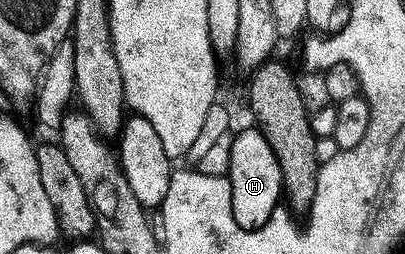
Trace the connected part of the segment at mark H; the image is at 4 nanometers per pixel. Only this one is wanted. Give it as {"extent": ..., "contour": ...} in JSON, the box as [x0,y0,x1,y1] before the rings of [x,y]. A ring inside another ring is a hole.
{"extent":[229,126,284,232],"contour":[[[249,126],[234,140],[230,148],[229,207],[232,209],[236,222],[246,232],[263,228],[279,211],[284,200],[282,172],[280,162],[268,146],[268,138],[259,132],[257,127]]]}

